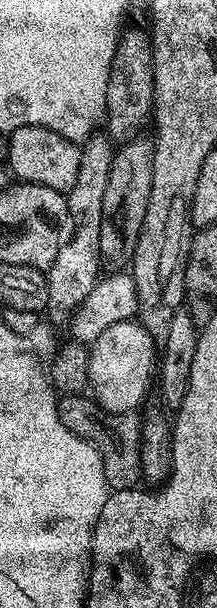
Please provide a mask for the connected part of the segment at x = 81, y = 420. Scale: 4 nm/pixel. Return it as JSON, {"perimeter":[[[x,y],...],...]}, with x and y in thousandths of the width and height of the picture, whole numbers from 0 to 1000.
{"perimeter":[[[401,650],[272,653],[258,673],[286,701],[359,720],[415,727],[470,753],[470,773],[488,780],[502,804],[585,806],[631,801],[654,789],[650,706],[654,691],[627,678],[498,678]]]}

